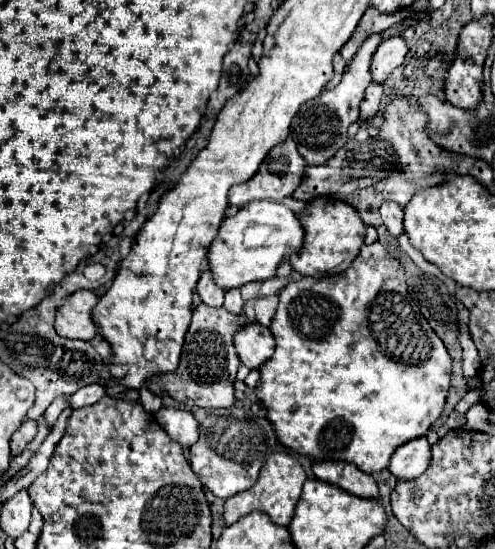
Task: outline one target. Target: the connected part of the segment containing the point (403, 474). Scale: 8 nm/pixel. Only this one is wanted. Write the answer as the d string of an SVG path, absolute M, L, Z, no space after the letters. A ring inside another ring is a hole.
M415 438L413 442L407 442L405 446L399 446L397 452L393 452L393 458L389 462L389 472L397 480L415 480L425 472L431 458L431 446L427 444L427 438Z

